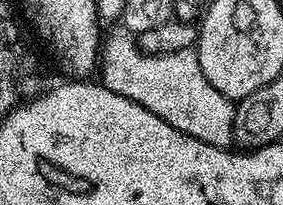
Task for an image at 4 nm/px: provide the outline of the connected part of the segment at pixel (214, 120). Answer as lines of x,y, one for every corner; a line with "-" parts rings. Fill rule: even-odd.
118,33
112,36
108,46
106,43
101,54
102,85
108,86
113,92
117,92
145,108
149,108
149,112
153,112
153,116
161,116
161,120
168,122
174,130
185,132
210,146
230,147
235,137
236,103
207,83
205,72
201,72
199,67
198,53
194,49
190,49
172,54
144,54
137,52
136,43
126,33

